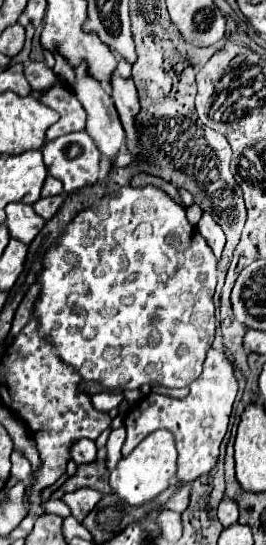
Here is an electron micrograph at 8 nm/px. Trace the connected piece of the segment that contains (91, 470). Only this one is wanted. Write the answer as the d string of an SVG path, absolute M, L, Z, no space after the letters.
M106 460L84 464L84 466L78 466L76 476L68 478L62 488L66 492L72 492L72 490L76 490L80 486L88 486L88 488L96 488L100 492L112 492L112 488L108 486L108 474L110 472L106 468Z

